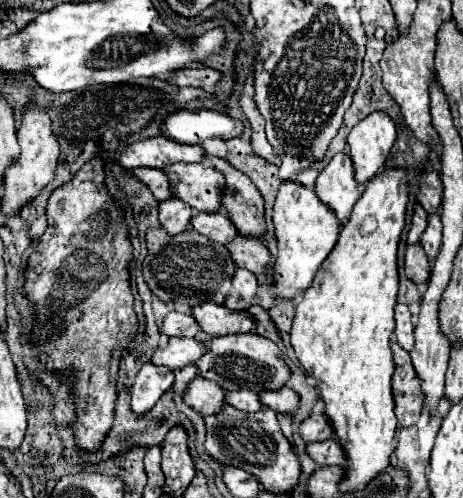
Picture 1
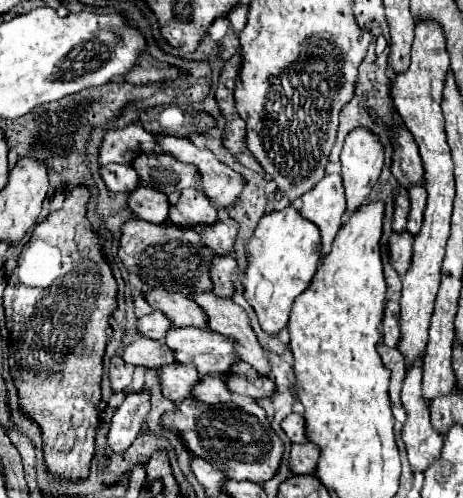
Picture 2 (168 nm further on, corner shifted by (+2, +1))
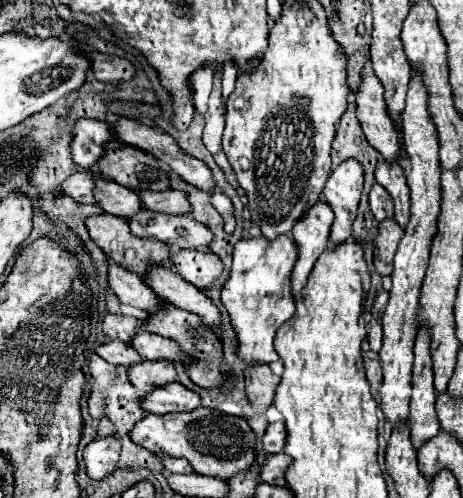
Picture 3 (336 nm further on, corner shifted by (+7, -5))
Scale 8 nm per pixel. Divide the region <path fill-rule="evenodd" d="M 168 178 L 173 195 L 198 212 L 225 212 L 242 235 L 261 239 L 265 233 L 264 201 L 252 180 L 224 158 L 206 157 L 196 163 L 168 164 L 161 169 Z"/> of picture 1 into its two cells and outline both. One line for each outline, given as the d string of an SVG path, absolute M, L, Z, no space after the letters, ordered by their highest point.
M210 158L196 163L168 164L161 169L168 178L173 195L184 205L191 207L192 211L198 212L222 212L221 195L224 194L225 178L211 165Z
M210 157L210 161L225 178L222 212L227 213L240 234L261 239L265 233L265 204L258 187L226 159Z

